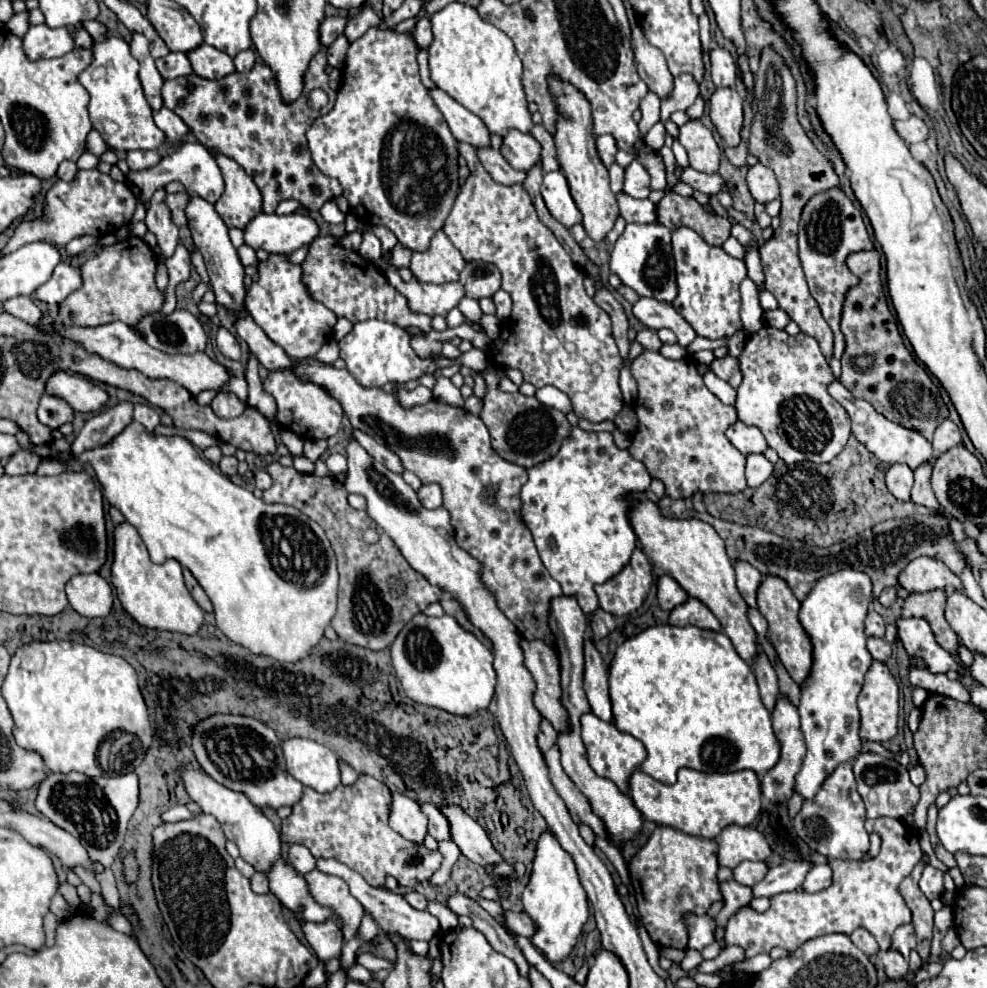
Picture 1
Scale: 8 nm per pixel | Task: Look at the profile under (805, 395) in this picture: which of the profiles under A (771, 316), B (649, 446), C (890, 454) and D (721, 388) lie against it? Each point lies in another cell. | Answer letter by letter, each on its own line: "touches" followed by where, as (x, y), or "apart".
A: touches (772, 326)
B: touches (736, 412)
C: touches (840, 405)
D: touches (735, 397)

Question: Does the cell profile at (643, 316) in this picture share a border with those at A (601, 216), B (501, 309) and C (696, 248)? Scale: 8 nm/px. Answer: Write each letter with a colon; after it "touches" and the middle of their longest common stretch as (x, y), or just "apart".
A: apart
B: apart
C: touches (685, 319)

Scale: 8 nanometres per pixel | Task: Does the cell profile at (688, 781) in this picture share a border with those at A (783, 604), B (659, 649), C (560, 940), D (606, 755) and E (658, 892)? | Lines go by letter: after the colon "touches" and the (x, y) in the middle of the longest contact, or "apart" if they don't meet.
A: apart
B: touches (697, 770)
C: apart
D: touches (629, 779)
E: touches (686, 833)

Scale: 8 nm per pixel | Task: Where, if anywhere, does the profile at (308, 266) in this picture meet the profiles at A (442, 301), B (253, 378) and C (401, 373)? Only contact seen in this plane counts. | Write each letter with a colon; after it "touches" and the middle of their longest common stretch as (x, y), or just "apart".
A: touches (405, 297)
B: apart
C: touches (383, 320)

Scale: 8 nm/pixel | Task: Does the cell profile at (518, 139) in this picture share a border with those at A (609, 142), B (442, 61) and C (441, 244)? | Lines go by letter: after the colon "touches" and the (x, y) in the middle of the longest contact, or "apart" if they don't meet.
A: apart
B: touches (516, 129)
C: apart

